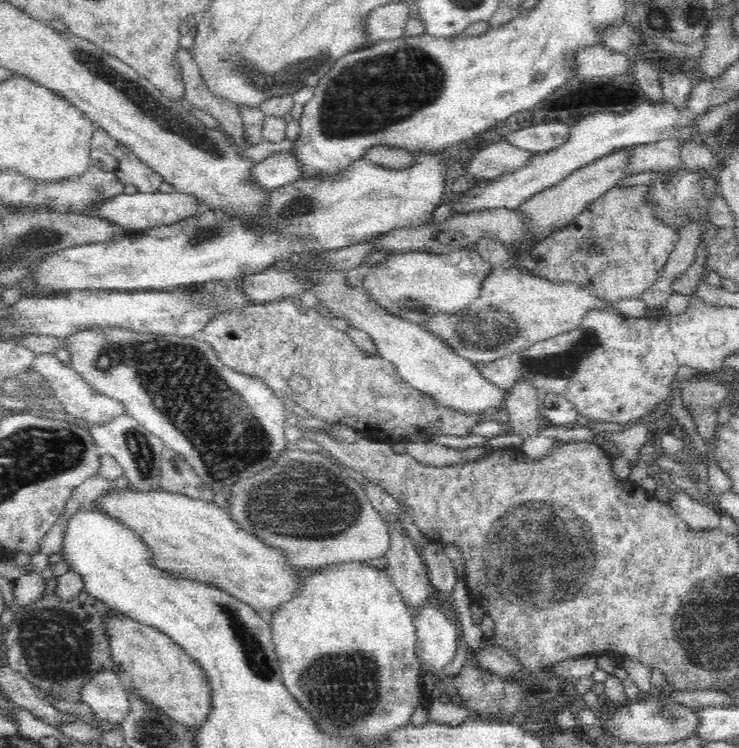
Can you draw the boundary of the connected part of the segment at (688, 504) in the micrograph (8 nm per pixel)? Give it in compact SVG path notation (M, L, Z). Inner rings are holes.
M678 489L668 502L676 514L686 522L691 529L716 530L720 529L721 516L717 510L707 504L700 504L686 490Z

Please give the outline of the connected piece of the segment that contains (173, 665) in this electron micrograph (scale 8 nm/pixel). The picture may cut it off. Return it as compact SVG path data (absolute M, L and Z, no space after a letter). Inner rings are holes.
M112 610L105 620L105 629L112 661L120 667L119 675L123 677L127 690L153 704L178 724L198 728L206 720L211 711L211 692L206 675L181 646L154 626L140 624L116 610Z

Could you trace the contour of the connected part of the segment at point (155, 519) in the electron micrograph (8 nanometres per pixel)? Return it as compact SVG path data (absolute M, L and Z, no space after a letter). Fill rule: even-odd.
M127 487L124 491L122 495L122 493L119 494L120 490L112 490L106 496L94 499L94 503L99 510L116 518L142 538L142 541L148 545L148 549L152 551L154 567L166 573L172 573L176 577L208 582L243 603L249 604L259 613L264 610L276 612L284 602L292 600L294 594L302 590L304 577L298 576L300 567L288 565L286 555L282 551L266 545L262 539L238 526L229 512L220 508L220 504L212 504L212 502L198 498L188 498L183 494L174 494L162 488L138 492Z

